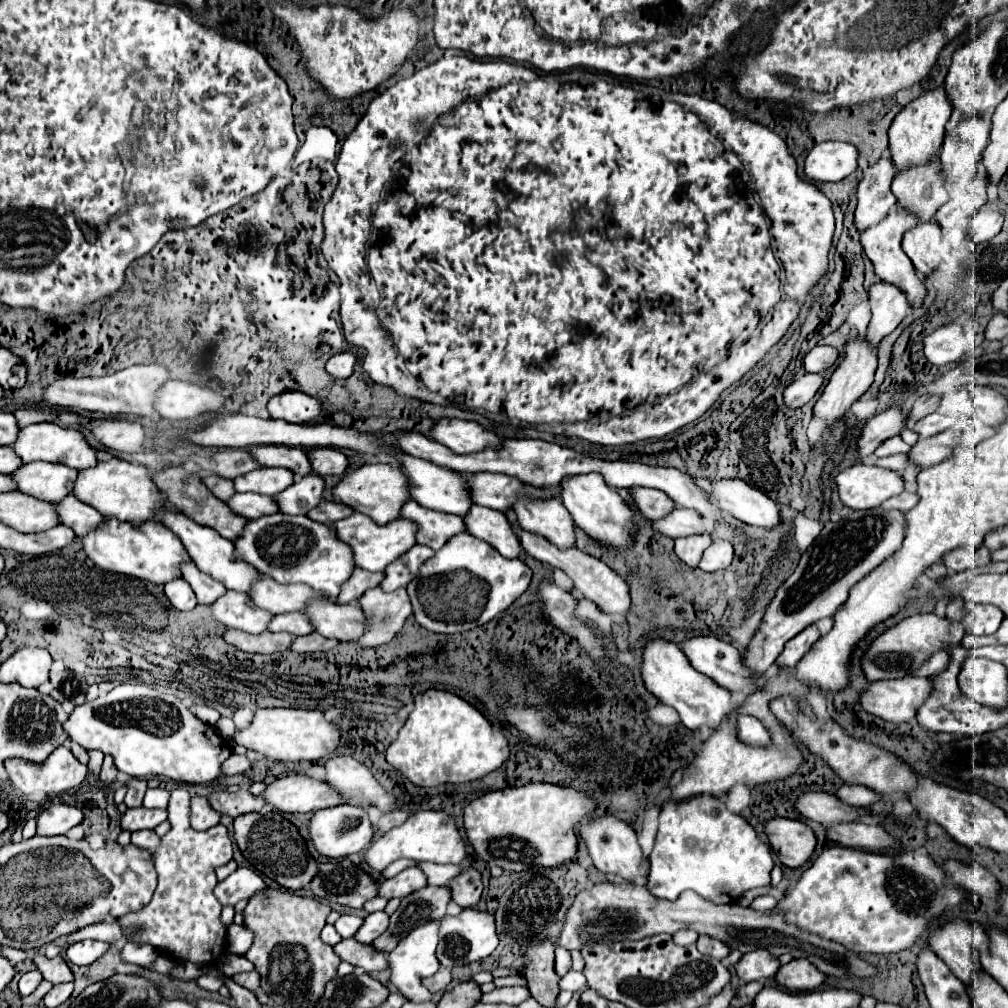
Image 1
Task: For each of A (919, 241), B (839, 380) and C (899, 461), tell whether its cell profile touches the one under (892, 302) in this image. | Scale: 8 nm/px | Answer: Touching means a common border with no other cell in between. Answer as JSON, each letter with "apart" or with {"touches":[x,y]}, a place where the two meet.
{"A":"apart","B":{"touches":[868,342]},"C":"apart"}

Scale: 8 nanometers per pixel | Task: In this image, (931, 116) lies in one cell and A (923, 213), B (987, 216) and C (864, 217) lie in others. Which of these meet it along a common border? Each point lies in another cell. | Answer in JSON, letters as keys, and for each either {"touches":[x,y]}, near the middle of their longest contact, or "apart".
{"A":{"touches":[918,164]},"B":"apart","C":{"touches":[892,159]}}

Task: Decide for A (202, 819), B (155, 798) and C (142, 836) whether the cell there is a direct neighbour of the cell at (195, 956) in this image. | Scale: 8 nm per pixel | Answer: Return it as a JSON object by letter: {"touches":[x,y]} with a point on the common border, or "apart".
{"A":{"touches":[192,826]},"B":{"touches":[169,798]},"C":{"touches":[157,845]}}

